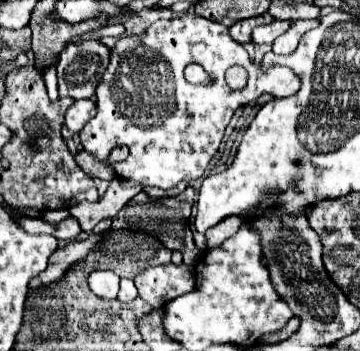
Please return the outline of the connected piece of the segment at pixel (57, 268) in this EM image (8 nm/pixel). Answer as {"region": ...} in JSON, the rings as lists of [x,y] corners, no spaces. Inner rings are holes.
{"region":[[[91,234],[85,240],[75,240],[75,242],[69,242],[69,244],[61,246],[61,248],[57,248],[49,258],[47,270],[43,270],[43,274],[37,274],[35,278],[31,278],[29,288],[37,290],[39,286],[45,286],[45,284],[61,280],[63,274],[67,272],[67,268],[71,264],[75,264],[77,260],[85,258],[87,252],[91,252],[97,246],[99,240],[101,240],[101,234]]]}

